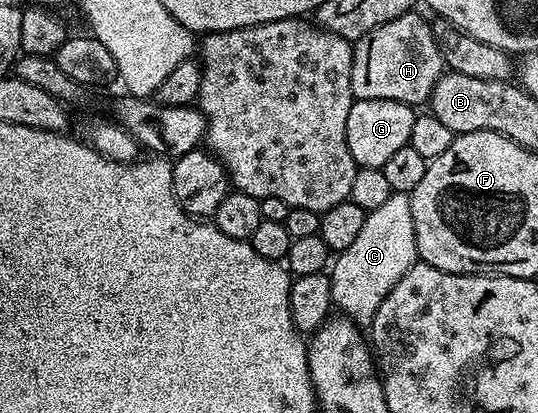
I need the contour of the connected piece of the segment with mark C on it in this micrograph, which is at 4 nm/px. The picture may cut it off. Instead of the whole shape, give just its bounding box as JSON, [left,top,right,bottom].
[329,192,418,326]

